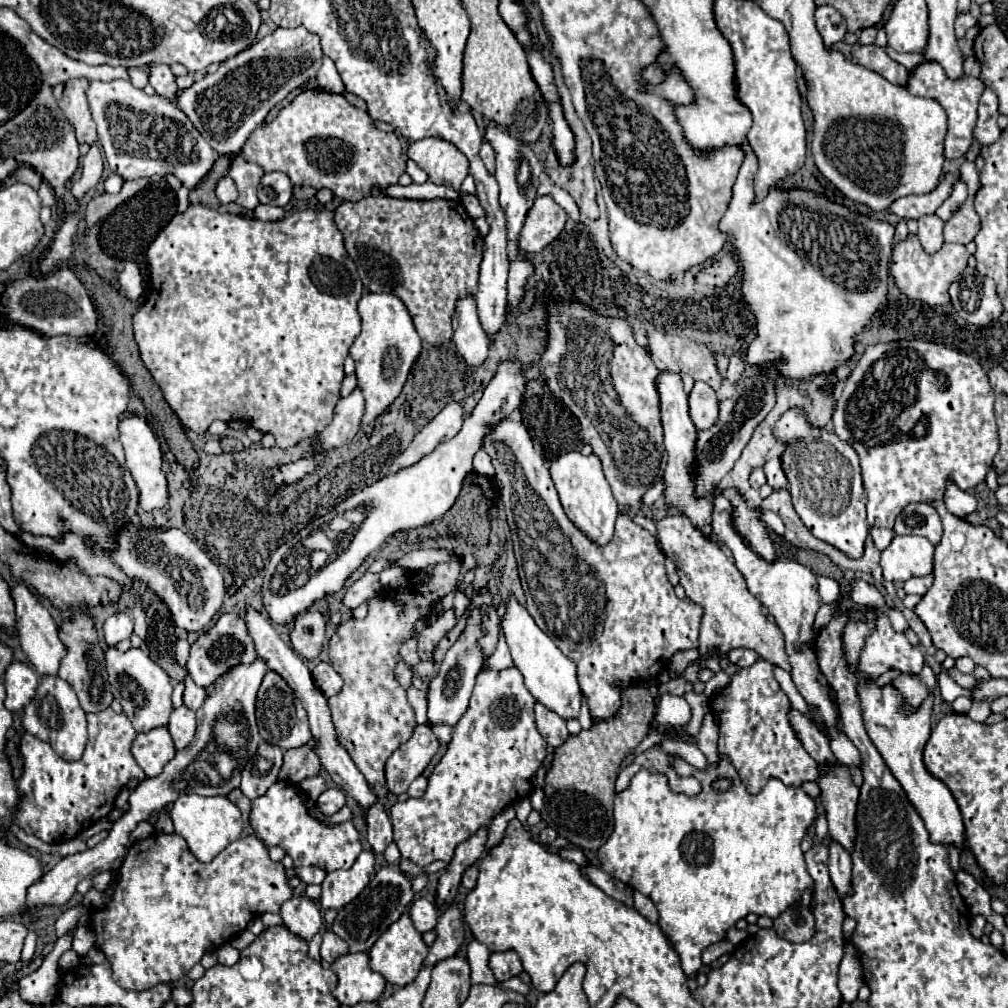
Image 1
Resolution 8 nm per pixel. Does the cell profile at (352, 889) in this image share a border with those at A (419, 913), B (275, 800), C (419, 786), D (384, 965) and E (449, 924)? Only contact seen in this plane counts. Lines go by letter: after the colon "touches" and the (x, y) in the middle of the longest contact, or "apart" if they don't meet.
A: apart
B: touches (349, 868)
C: apart
D: apart
E: apart

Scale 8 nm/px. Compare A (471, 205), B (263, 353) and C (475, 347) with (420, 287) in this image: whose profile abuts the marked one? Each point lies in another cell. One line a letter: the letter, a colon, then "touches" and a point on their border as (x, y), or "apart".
A: touches (465, 209)
B: touches (347, 252)
C: touches (454, 313)

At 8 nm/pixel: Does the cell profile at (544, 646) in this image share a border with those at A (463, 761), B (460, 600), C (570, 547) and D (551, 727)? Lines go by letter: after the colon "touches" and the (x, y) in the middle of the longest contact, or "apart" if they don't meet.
A: touches (524, 683)
B: apart
C: touches (557, 647)
D: touches (551, 710)

